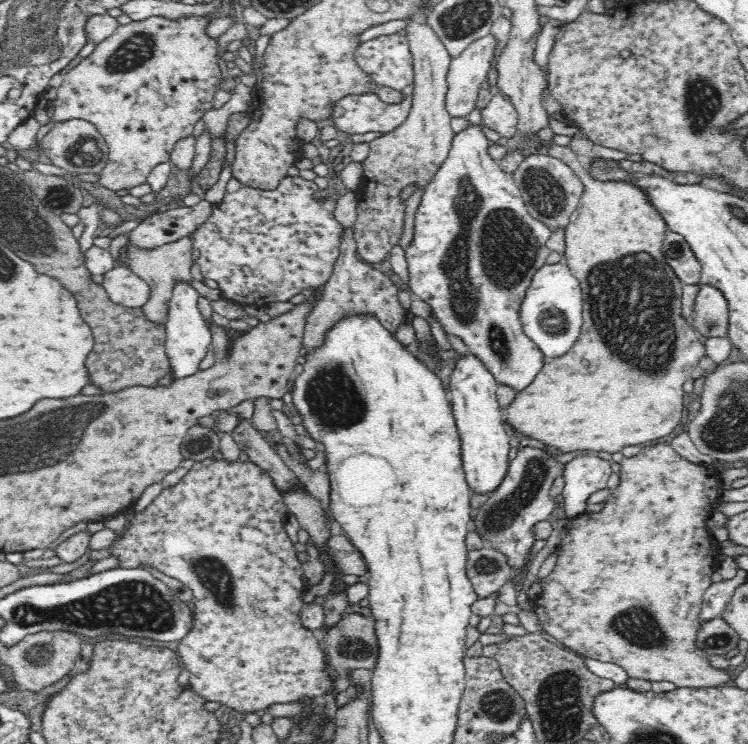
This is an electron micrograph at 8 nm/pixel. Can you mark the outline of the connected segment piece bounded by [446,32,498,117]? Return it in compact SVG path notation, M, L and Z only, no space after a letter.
M490 32L486 36L481 36L471 42L458 58L451 59L447 74L446 108L452 117L466 117L475 110L476 96L478 96L478 90L480 90L480 84L487 80L488 72L492 68L492 60L496 57L494 56L496 46L498 46L498 37L494 37L494 33Z

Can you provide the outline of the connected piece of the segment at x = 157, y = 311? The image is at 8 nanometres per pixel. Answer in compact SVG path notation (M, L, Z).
M191 237L180 238L176 242L163 244L156 248L142 248L134 245L132 241L125 244L125 259L132 272L135 272L140 278L148 283L151 294L149 302L142 308L149 320L155 324L165 324L169 310L169 301L173 296L174 286L183 282L192 285L194 278L190 275L192 272L191 254Z

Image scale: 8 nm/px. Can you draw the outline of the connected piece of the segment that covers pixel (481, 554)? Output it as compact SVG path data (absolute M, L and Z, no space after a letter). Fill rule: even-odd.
M490 546L469 551L465 567L478 599L494 596L513 576L506 557Z

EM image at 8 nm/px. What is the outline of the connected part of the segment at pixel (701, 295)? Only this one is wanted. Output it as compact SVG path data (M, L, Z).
M699 283L691 324L699 335L707 338L727 337L729 305L724 293L716 286Z

